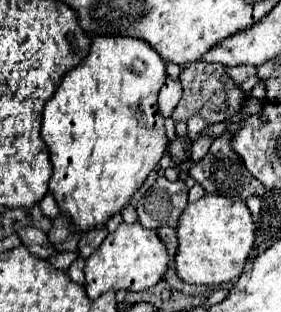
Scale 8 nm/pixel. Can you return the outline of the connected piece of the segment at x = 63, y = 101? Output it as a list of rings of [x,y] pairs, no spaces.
[[[94,36],[90,54],[76,66],[76,70],[64,76],[60,90],[56,90],[52,100],[44,106],[42,140],[50,150],[54,166],[48,188],[58,202],[60,212],[68,218],[72,232],[88,232],[106,226],[112,216],[128,206],[148,174],[158,166],[168,144],[164,116],[156,104],[164,80],[164,62],[142,40]]]

